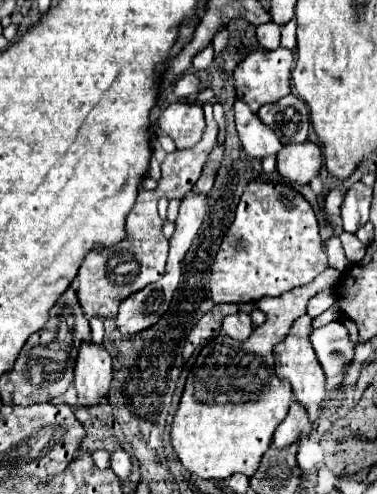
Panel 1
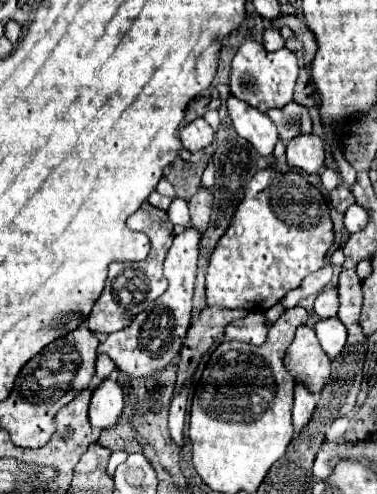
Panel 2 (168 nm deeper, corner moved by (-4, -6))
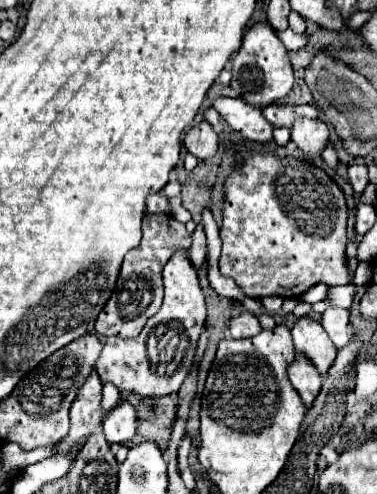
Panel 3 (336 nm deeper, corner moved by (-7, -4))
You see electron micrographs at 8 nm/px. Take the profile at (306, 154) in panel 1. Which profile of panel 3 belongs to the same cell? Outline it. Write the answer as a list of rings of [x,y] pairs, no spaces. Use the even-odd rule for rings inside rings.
[[[298,118],[292,124],[292,142],[306,154],[322,154],[328,144],[328,126],[322,120]]]

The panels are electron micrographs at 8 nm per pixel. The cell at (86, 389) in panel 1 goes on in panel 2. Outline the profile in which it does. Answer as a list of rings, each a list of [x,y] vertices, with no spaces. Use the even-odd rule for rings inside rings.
[[[105,378],[91,394],[89,404],[89,420],[95,428],[109,428],[115,426],[119,414],[123,410],[123,392],[121,384]]]

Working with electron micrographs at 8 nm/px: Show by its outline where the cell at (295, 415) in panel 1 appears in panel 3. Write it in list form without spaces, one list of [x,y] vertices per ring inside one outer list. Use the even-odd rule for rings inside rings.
[[[302,352],[296,354],[294,362],[288,366],[288,378],[290,378],[292,386],[296,388],[296,392],[300,394],[306,408],[310,408],[314,398],[320,392],[320,374],[312,366],[310,358],[306,358],[306,354],[302,354]]]

